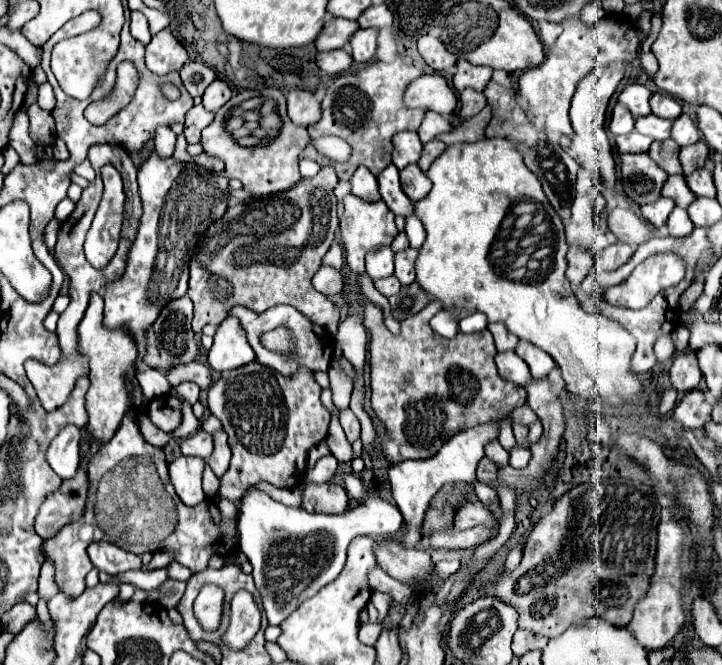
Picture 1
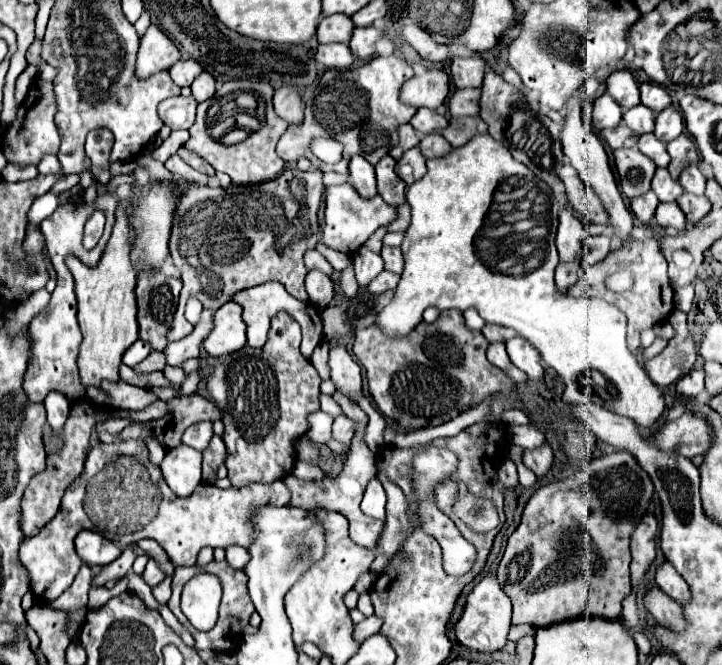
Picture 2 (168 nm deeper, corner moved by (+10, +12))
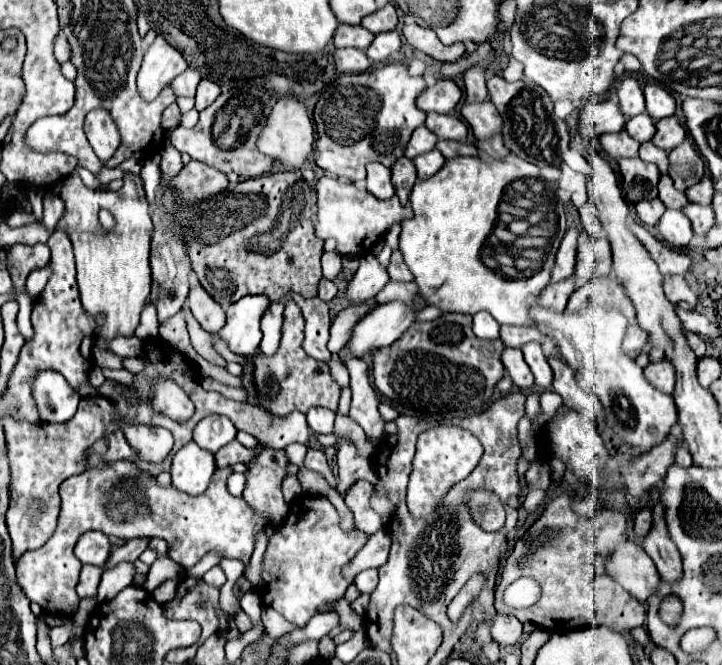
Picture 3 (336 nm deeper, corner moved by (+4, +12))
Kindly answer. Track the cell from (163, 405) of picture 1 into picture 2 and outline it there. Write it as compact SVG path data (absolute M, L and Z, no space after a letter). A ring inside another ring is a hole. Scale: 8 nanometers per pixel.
M104 380L100 384L100 390L112 400L114 406L122 408L122 410L144 410L148 404L152 404L156 400L156 396L144 388L126 384L126 382L110 382Z

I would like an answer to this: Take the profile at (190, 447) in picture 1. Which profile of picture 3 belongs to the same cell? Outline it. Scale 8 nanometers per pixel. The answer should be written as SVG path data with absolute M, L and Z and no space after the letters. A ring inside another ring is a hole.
M206 416L194 428L194 442L212 454L226 446L230 440L234 440L234 436L236 428L226 416Z

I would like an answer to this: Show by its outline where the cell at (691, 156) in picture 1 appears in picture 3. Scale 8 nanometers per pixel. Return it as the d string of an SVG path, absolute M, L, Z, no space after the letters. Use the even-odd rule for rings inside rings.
M684 140L670 152L670 178L674 186L686 190L704 176L704 162L690 140Z

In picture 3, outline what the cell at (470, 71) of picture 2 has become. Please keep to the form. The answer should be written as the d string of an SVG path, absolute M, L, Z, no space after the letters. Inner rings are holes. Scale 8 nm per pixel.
M472 66L464 72L464 86L466 86L466 102L482 102L488 98L486 88L486 68Z

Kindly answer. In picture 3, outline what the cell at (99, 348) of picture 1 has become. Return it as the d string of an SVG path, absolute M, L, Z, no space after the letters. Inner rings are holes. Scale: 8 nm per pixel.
M72 172L64 178L60 198L66 204L66 210L58 222L58 228L66 230L72 238L74 256L76 256L76 280L80 288L80 300L86 314L94 320L102 316L102 324L96 326L94 346L108 350L108 340L116 336L130 338L140 324L140 314L150 296L150 238L152 238L152 220L148 212L148 202L144 196L140 176L126 174L124 186L116 192L110 190L90 190L82 184L80 176ZM106 208L116 218L116 228L108 234L100 232L98 212Z

